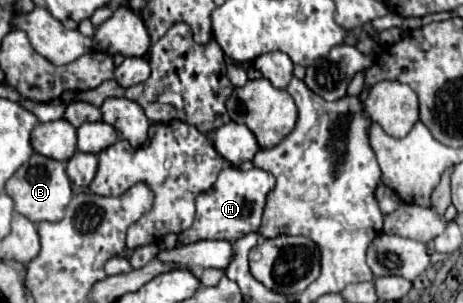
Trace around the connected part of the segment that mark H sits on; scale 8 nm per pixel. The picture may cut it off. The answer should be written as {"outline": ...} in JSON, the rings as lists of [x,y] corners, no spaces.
{"outline":[[[224,168],[218,180],[212,184],[208,192],[202,192],[196,198],[196,218],[194,224],[178,234],[180,244],[192,244],[200,240],[230,240],[236,242],[238,238],[246,236],[248,232],[256,232],[260,228],[262,210],[266,194],[274,188],[274,176],[260,170],[238,170],[238,168]]]}

